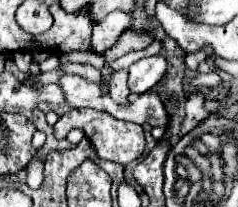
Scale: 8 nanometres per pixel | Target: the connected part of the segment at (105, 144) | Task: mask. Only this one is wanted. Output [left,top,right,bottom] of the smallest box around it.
[55,108,145,164]

